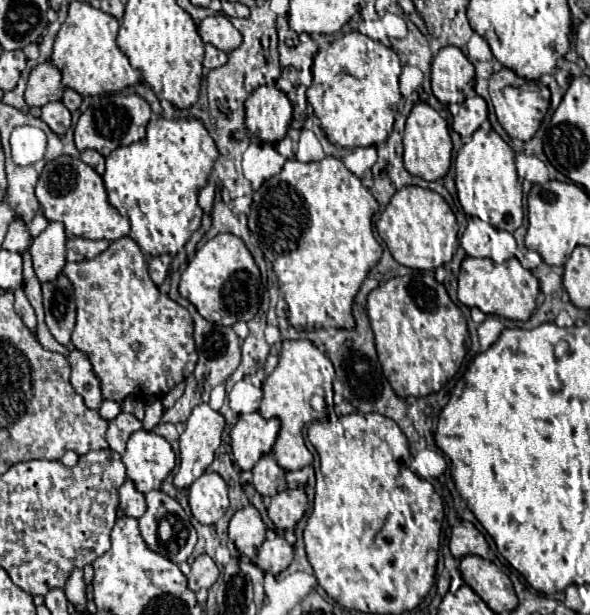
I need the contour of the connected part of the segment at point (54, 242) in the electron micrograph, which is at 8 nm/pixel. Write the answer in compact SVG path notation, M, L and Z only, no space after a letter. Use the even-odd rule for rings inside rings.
M50 222L48 228L32 240L30 246L34 272L40 282L56 280L66 264L66 234L64 224Z

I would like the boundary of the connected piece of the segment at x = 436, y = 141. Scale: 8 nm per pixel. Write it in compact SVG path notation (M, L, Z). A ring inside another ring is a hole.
M418 102L406 120L406 132L404 132L404 168L418 178L424 178L428 182L444 178L450 170L452 162L452 140L448 134L446 120L428 104Z

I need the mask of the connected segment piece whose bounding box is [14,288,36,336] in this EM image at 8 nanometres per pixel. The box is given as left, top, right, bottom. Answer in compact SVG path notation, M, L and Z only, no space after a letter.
M22 288L14 290L14 294L16 294L16 302L14 302L16 304L16 314L22 318L22 322L36 336L36 314L34 314L34 308L30 306L30 302L28 302L28 298L26 298L26 294L24 294Z

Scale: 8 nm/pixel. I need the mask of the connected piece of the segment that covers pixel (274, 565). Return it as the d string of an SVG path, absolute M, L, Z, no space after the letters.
M276 536L274 540L264 540L264 544L258 548L258 566L264 572L280 574L282 570L288 568L292 562L292 546L282 538Z

